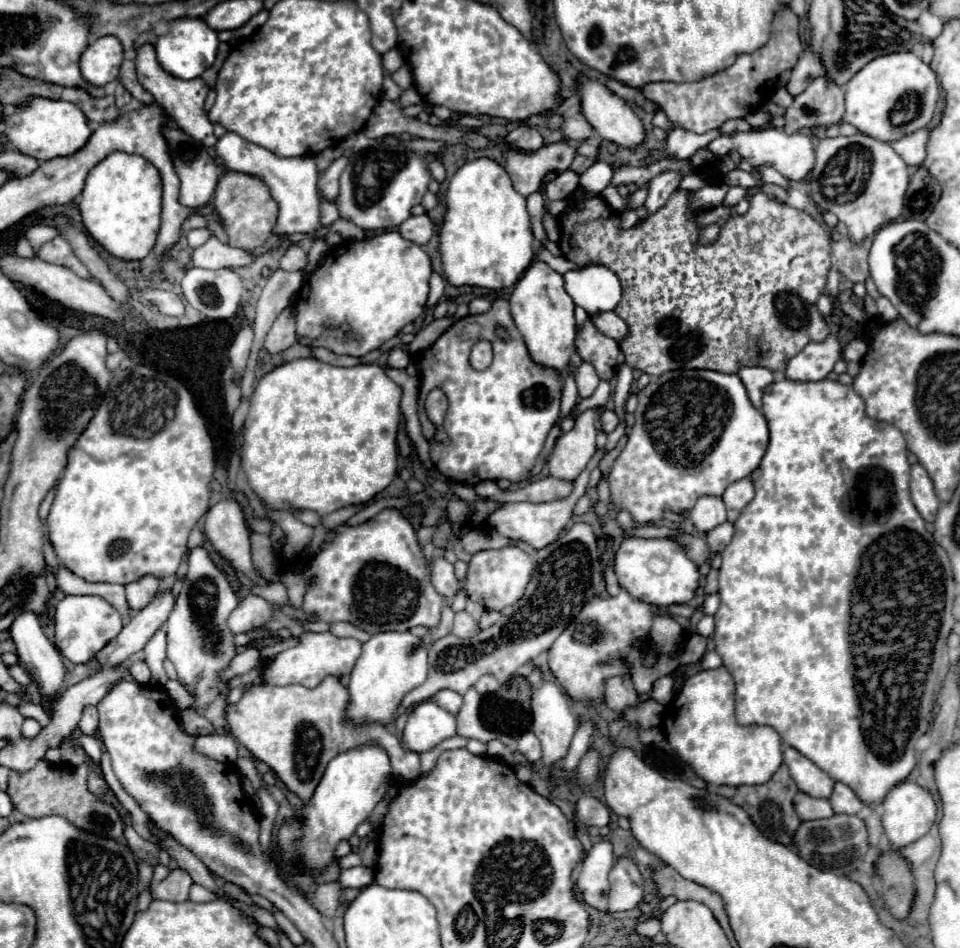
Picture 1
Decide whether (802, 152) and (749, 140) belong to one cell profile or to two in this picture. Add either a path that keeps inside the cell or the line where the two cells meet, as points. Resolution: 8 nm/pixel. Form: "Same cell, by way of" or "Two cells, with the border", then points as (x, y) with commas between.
Same cell, by way of (775, 147)

